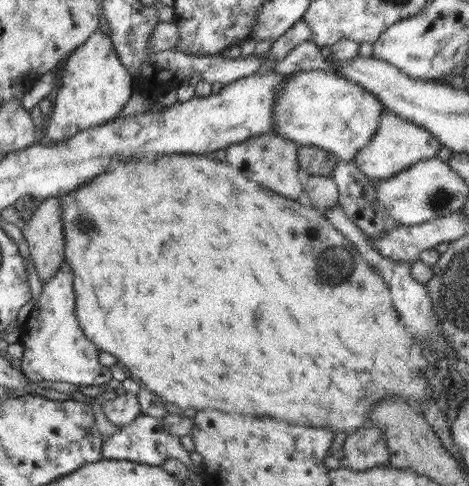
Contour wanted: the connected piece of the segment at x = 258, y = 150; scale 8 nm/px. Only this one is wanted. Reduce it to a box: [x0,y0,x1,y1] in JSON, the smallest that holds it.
[226,132,305,200]

